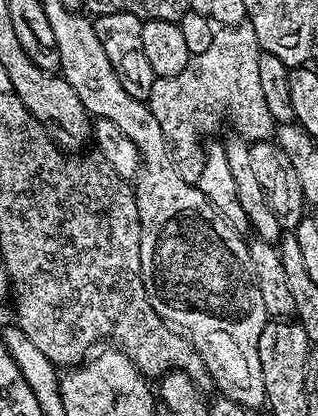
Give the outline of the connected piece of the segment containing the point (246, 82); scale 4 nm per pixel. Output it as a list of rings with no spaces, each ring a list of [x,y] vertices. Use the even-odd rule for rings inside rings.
[[[248,22],[236,26],[221,26],[216,29],[213,44],[209,44],[205,52],[191,55],[189,69],[178,76],[156,78],[151,95],[145,101],[150,106],[153,116],[157,116],[157,124],[161,124],[161,132],[165,132],[167,146],[171,150],[171,159],[175,161],[177,172],[181,172],[186,182],[198,183],[203,167],[203,143],[208,136],[214,135],[211,133],[219,122],[219,114],[224,114],[231,121],[231,126],[235,129],[232,131],[248,144],[266,142],[276,133],[275,117],[265,105],[265,95],[261,92],[261,75],[257,72],[260,53],[257,32],[253,32]]]

